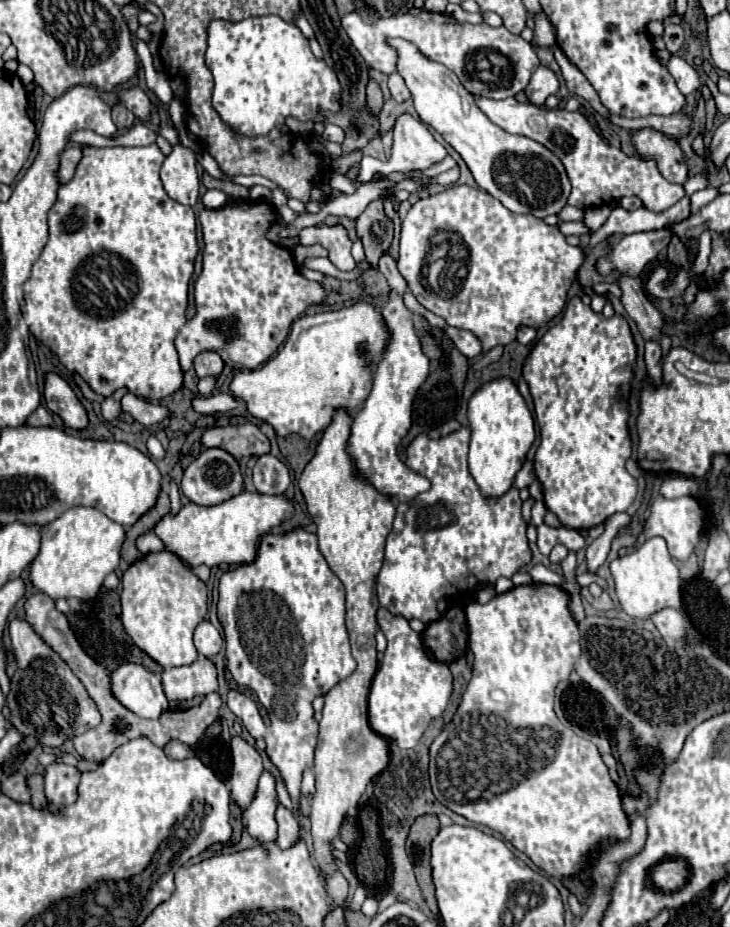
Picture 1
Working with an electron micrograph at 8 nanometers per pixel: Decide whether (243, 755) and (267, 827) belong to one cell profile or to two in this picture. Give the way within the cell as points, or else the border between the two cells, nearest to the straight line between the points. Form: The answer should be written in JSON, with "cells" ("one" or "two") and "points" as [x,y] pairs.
{"cells":"two","points":[[242,812],[245,812],[249,805],[251,805],[252,800],[255,800],[260,776],[266,768]]}

